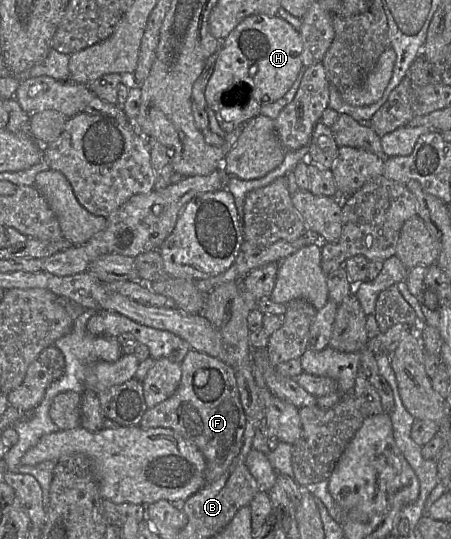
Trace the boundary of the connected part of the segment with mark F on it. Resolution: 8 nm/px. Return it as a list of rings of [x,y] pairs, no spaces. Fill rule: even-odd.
[[[190,349],[181,362],[182,376],[180,384],[174,394],[148,409],[139,424],[142,429],[168,428],[179,434],[189,445],[194,447],[203,457],[205,462],[204,477],[206,484],[218,479],[230,466],[238,455],[246,428],[246,417],[240,403],[239,392],[234,369],[219,359]],[[199,370],[207,370],[211,373],[209,382],[200,389],[194,389],[193,379]]]

